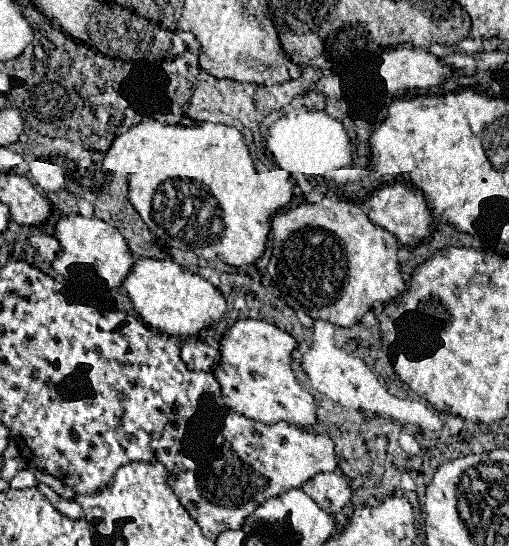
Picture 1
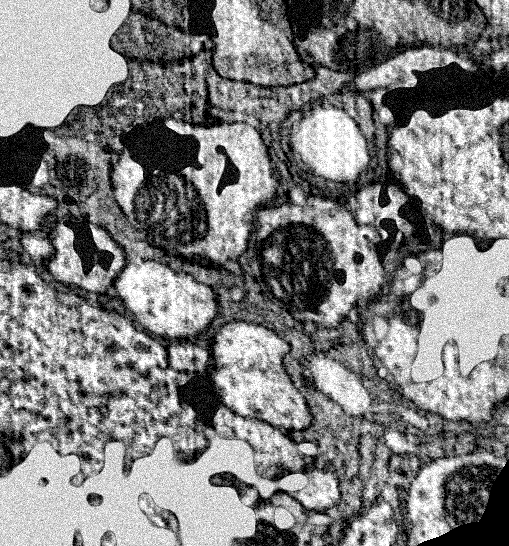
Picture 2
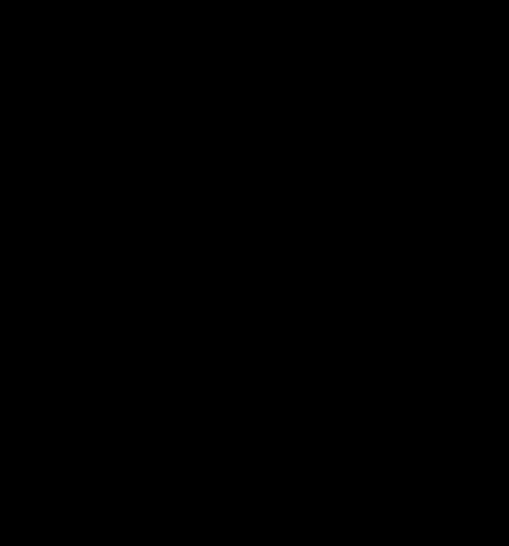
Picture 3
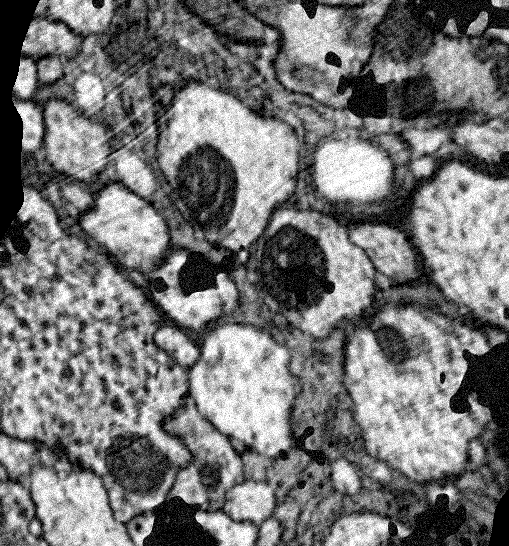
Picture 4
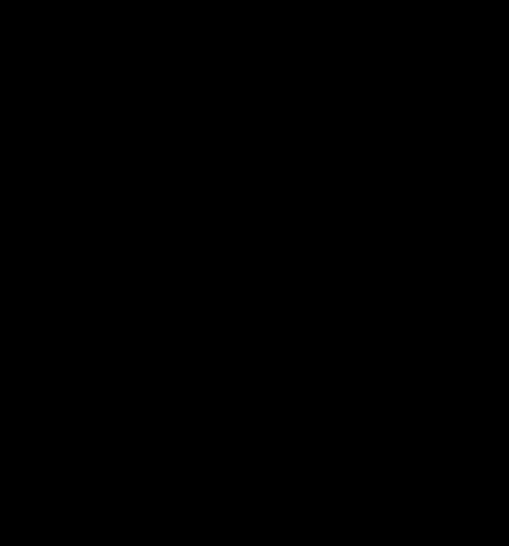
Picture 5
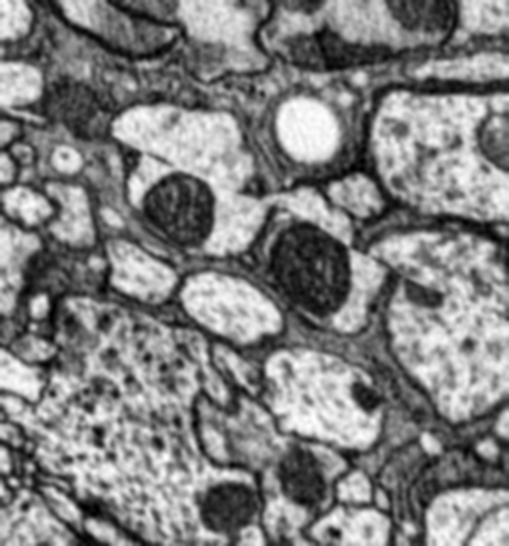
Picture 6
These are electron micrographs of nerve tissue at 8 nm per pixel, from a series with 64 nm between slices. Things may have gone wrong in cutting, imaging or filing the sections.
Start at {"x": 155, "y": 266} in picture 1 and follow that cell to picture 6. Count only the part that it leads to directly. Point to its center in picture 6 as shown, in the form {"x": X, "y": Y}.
{"x": 227, "y": 305}

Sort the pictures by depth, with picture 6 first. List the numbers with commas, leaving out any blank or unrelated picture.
6, 4, 2, 1

